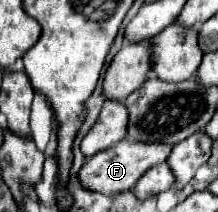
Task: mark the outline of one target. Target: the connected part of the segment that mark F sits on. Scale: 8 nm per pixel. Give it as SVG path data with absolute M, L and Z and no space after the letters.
M120 140L118 144L110 146L108 150L98 152L92 158L88 158L78 172L78 180L80 180L82 188L100 192L104 196L128 192L134 188L134 184L140 180L140 176L148 168L164 162L168 158L170 150L172 150L170 144L130 144L130 140Z

